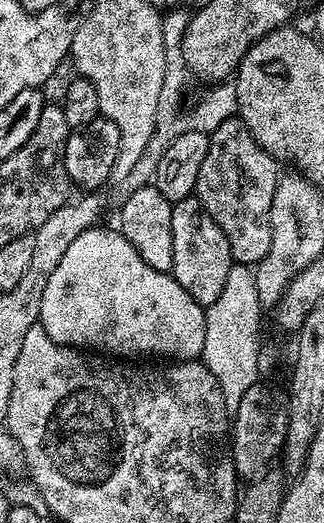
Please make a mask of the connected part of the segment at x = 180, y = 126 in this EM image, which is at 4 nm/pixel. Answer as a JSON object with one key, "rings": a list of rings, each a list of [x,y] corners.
{"rings":[[[171,63],[166,71],[162,82],[161,95],[158,98],[158,116],[155,122],[155,136],[147,148],[144,149],[141,159],[134,164],[133,168],[123,173],[122,182],[113,181],[111,186],[105,191],[105,207],[112,212],[118,212],[123,204],[130,200],[131,193],[139,188],[149,185],[156,176],[158,160],[161,159],[161,152],[168,143],[172,142],[186,131],[202,131],[212,133],[219,124],[225,122],[227,118],[233,117],[237,113],[235,87],[230,84],[216,84],[208,88],[206,99],[200,101],[191,114],[182,114],[182,100],[184,90],[188,82],[189,75],[185,67],[178,63]]]}

